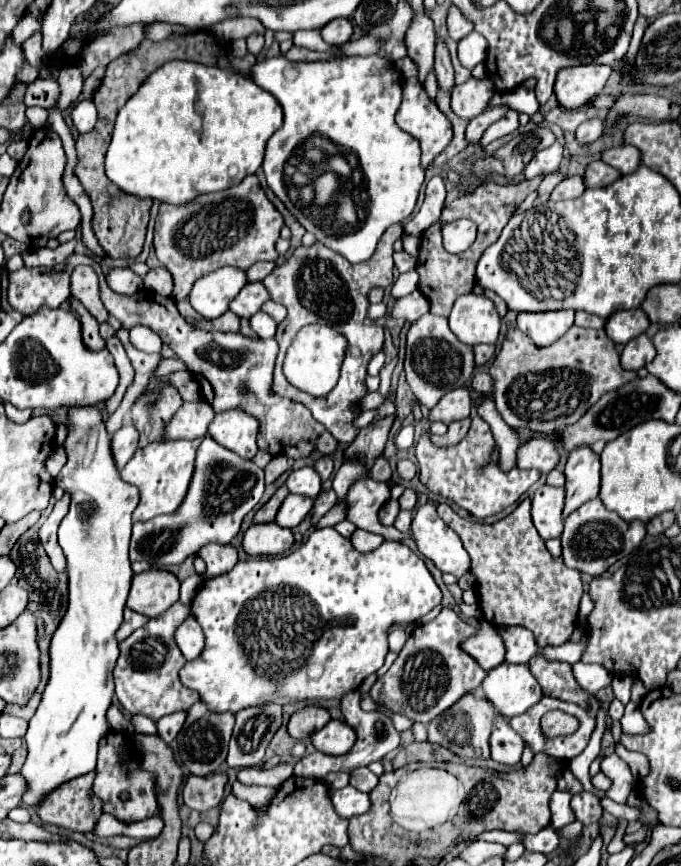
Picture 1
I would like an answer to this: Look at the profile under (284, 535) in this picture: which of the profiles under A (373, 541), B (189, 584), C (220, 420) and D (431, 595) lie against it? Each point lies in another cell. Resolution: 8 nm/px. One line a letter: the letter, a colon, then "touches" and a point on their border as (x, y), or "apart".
A: apart
B: apart
C: apart
D: touches (286, 552)

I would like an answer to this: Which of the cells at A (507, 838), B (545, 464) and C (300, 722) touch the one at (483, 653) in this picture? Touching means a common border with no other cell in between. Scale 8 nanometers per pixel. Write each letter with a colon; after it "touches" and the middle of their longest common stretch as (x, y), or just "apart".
A: apart
B: apart
C: apart

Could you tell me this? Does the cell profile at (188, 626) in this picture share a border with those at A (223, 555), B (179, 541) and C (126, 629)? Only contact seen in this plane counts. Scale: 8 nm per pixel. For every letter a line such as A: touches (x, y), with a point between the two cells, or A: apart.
A: apart
B: apart
C: apart

